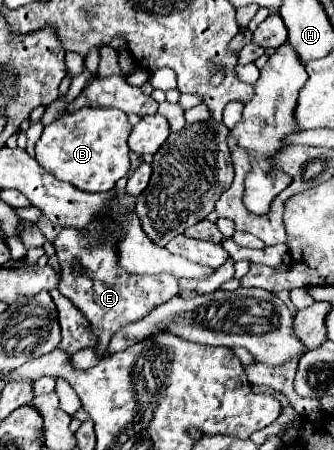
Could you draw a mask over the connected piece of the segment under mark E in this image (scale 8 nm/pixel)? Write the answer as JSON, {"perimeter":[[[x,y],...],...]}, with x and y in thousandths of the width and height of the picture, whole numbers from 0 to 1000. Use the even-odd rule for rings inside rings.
{"perimeter":[[[186,504],[156,544],[168,553],[168,571],[186,602],[174,647],[204,660],[275,718],[275,731],[293,744],[287,784],[317,771],[317,753],[329,753],[329,744],[341,744],[353,727],[371,727],[401,709],[425,709],[425,700],[437,700],[449,682],[467,682],[473,673],[491,673],[497,664],[515,664],[533,651],[533,624],[515,611],[389,607],[359,589],[347,553],[305,549],[299,558],[269,558],[246,549],[246,527],[222,504]],[[228,584],[240,584],[246,593],[240,607],[222,602]]]}

